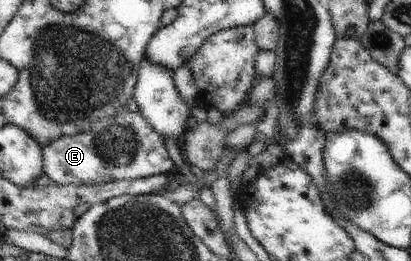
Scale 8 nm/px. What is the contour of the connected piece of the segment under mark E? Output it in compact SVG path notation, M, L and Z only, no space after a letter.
M123 107L118 115L96 121L91 129L74 136L61 136L43 148L43 174L59 185L92 186L115 180L136 180L172 171L173 162L162 138L140 112L130 113Z

